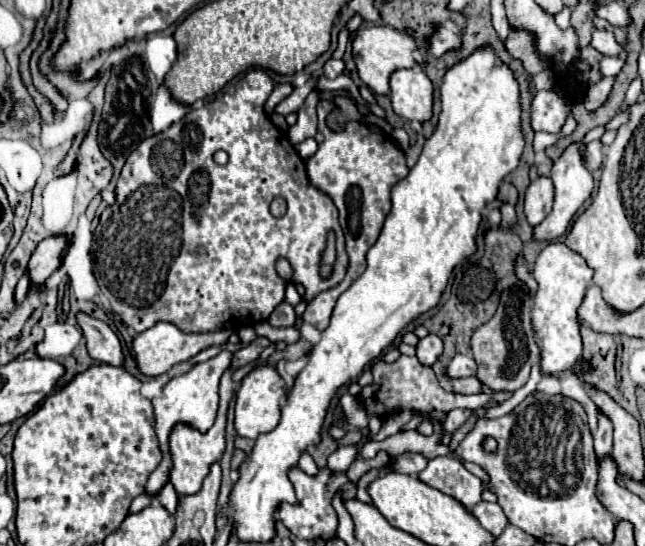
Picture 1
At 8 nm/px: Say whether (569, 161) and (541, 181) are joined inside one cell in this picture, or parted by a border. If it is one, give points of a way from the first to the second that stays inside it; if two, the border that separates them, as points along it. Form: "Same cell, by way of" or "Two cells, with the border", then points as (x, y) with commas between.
Two cells, with the border (533, 227), (543, 222), (544, 218), (547, 218), (547, 215), (553, 208), (554, 187), (552, 178), (549, 176)

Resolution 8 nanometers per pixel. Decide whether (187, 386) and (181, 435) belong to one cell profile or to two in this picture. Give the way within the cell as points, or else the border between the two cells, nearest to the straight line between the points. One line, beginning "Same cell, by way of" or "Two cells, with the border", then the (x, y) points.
Two cells, with the border (169, 451), (169, 435), (171, 434), (173, 425), (176, 425), (178, 422), (185, 422), (185, 425), (193, 426), (193, 429), (198, 429), (201, 433)

